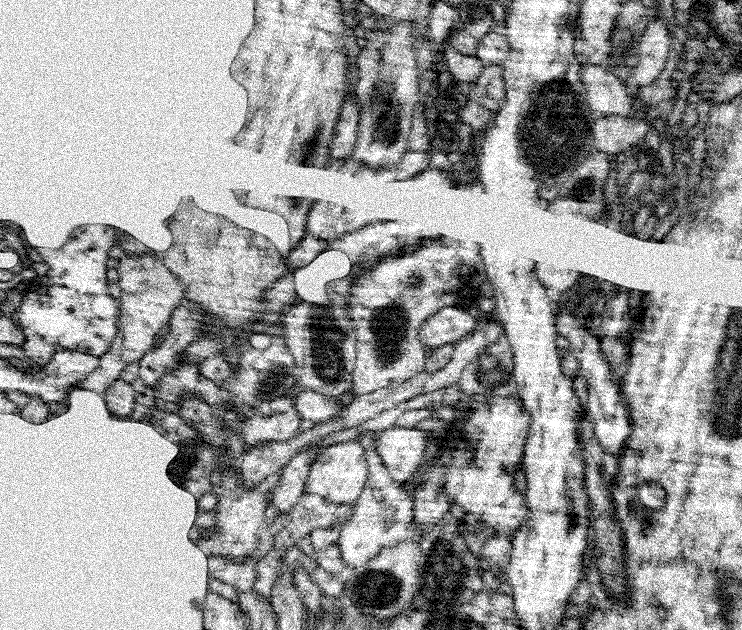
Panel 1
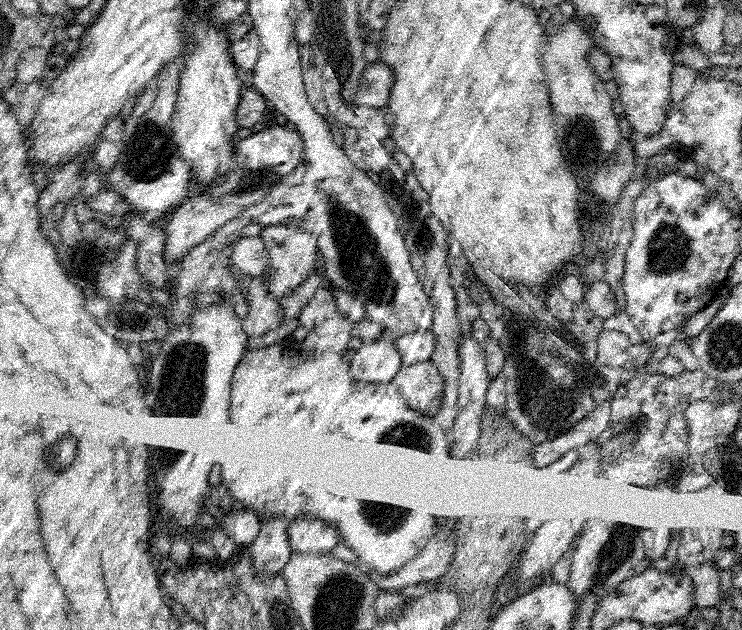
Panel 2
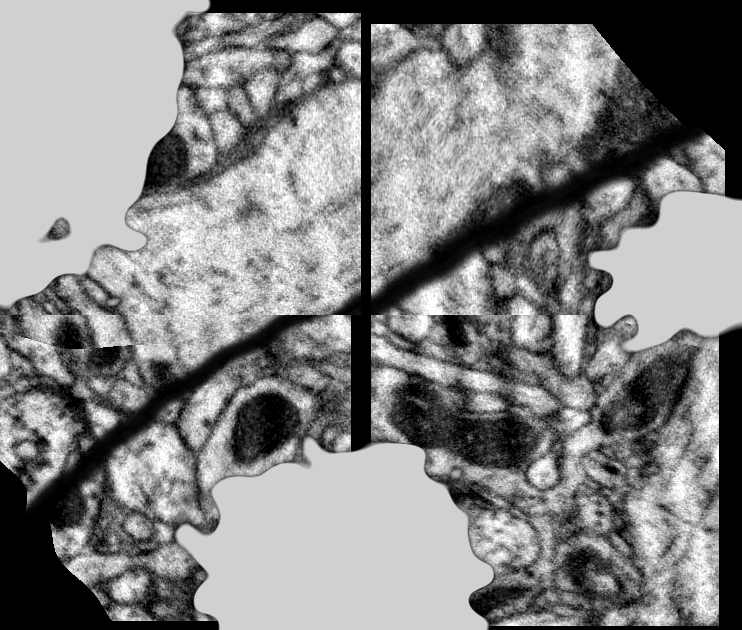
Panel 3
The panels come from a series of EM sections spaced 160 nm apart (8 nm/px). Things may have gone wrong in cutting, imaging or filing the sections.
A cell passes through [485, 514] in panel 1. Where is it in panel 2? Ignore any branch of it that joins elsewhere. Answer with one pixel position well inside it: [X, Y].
[288, 405]

